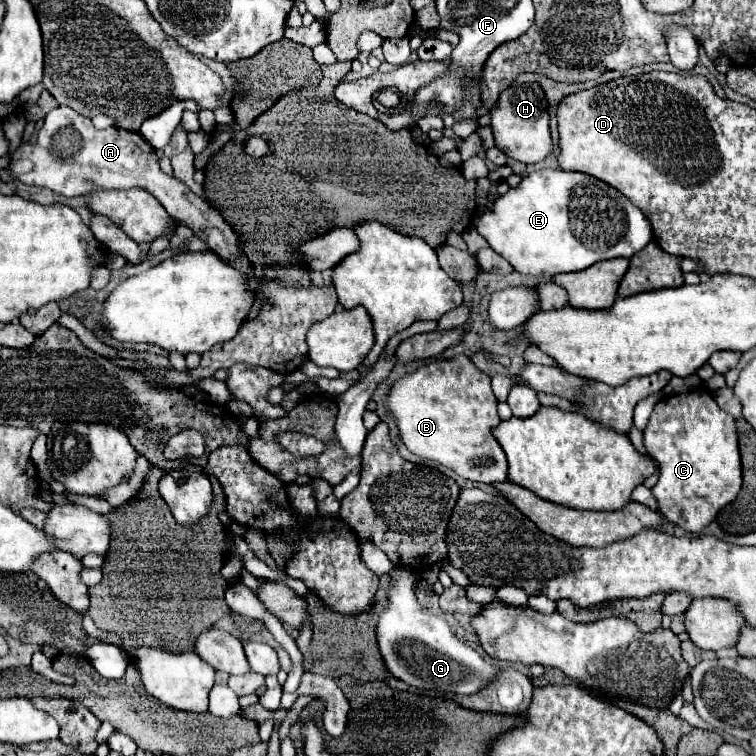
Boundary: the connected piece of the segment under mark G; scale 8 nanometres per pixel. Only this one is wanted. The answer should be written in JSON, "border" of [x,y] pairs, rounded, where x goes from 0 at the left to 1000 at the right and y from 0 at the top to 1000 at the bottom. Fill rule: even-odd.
{"border":[[[525,751],[517,759],[517,780],[515,780],[515,802],[501,815],[499,825],[499,847],[501,860],[509,873],[512,886],[549,910],[565,913],[586,913],[597,918],[623,921],[634,915],[639,907],[649,905],[649,897],[657,894],[660,878],[652,873],[642,873],[623,854],[612,852],[594,833],[591,823],[581,815],[573,815],[565,804],[554,802],[546,786],[546,775],[552,762],[541,754]]]}

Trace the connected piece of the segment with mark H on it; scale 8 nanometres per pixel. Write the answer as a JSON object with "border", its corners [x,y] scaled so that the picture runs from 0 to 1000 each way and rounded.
{"border":[[[689,111],[673,114],[663,122],[660,132],[647,148],[649,172],[655,183],[655,193],[668,201],[673,209],[681,209],[692,217],[710,217],[729,204],[729,177],[726,177],[726,146],[724,130],[713,111]]]}

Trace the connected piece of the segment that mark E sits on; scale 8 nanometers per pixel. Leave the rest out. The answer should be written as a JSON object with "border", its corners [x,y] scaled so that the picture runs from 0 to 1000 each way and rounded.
{"border":[[[710,225],[697,230],[687,246],[673,249],[671,257],[660,259],[649,275],[642,278],[628,302],[684,360],[700,365],[734,365],[742,360],[774,357],[795,344],[821,339],[835,341],[864,317],[858,291],[819,251],[800,243],[798,238],[782,235],[779,230],[747,225]]]}

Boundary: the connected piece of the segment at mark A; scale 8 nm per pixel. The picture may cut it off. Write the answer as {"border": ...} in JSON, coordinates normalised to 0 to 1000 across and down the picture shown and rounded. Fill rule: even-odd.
{"border":[[[89,140],[70,143],[52,172],[46,193],[22,196],[22,212],[36,212],[36,220],[12,220],[12,228],[30,243],[65,249],[83,259],[115,259],[115,249],[131,251],[171,251],[189,249],[200,254],[213,272],[237,296],[250,299],[258,312],[274,320],[276,331],[290,336],[295,344],[311,344],[321,336],[321,317],[311,312],[311,304],[290,286],[276,267],[255,257],[231,233],[221,233],[210,222],[210,212],[200,190],[194,190],[187,177],[147,167],[128,172],[123,161]]]}

